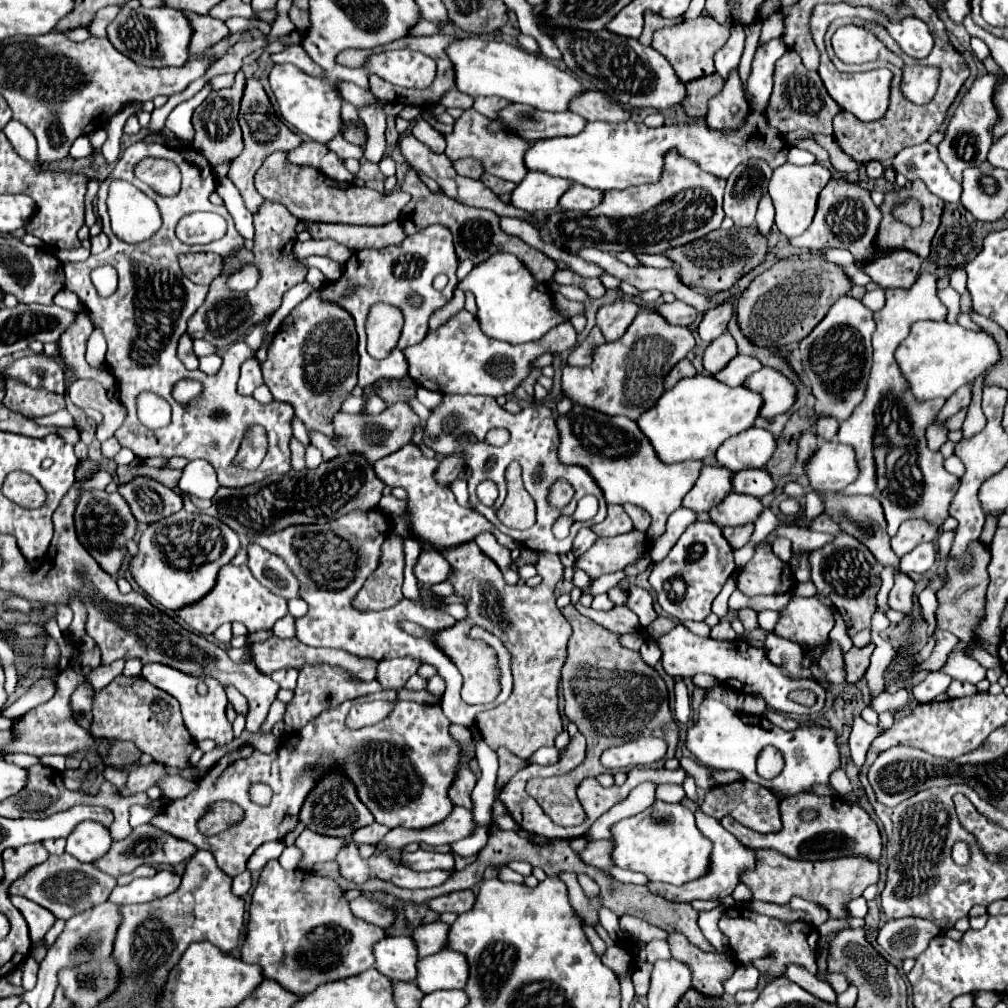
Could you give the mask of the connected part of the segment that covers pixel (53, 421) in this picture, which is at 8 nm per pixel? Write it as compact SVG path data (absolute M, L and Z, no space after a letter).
M60 410L50 416L34 418L33 421L38 425L57 426L57 427L74 427L75 420L66 410Z

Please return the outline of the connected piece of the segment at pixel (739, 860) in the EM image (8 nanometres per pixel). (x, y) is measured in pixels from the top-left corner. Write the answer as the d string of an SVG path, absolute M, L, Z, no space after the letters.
M700 809L696 813L696 825L714 843L714 849L712 849L712 873L708 873L708 877L704 877L700 881L690 881L690 883L686 883L682 887L666 885L666 883L648 883L648 889L652 889L654 893L660 893L662 897L668 897L670 901L688 901L688 903L692 903L694 899L724 899L724 897L732 895L732 891L740 883L740 875L756 867L754 851L744 847L732 833L728 833L724 827L720 827L716 819L704 815Z

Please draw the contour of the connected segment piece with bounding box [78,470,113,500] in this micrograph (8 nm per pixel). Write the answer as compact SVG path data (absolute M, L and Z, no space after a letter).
M101 470L93 475L92 479L82 485L82 489L80 489L80 493L78 496L78 500L80 500L81 496L85 491L89 491L92 489L105 489L105 487L112 482L112 475L105 470Z

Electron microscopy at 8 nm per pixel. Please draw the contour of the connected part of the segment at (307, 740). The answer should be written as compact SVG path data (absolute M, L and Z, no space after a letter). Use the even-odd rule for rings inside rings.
M380 691L374 695L358 697L354 701L346 701L336 709L328 709L316 717L316 721L308 723L300 729L300 743L296 747L280 747L264 755L252 745L238 747L228 751L216 765L198 779L198 789L192 791L186 799L172 801L158 817L152 817L152 825L164 829L166 833L190 841L196 849L210 851L218 867L230 877L240 875L246 869L248 857L266 841L284 839L288 831L292 831L298 823L300 805L308 789L312 789L314 779L320 775L322 765L340 765L348 777L352 777L358 797L368 805L374 819L390 829L408 827L408 829L426 829L442 823L450 813L454 803L448 797L448 789L456 779L456 767L460 763L468 763L476 755L476 737L472 737L468 747L462 747L452 739L452 751L448 751L450 743L450 721L442 713L440 705L420 705L414 701L398 701L392 713L372 727L348 729L344 719L352 705L386 699L396 701L396 691ZM252 783L268 783L274 787L274 799L270 805L262 807L250 801L248 787ZM216 801L230 801L244 809L244 819L216 835L204 835L196 823L206 813L206 807Z

